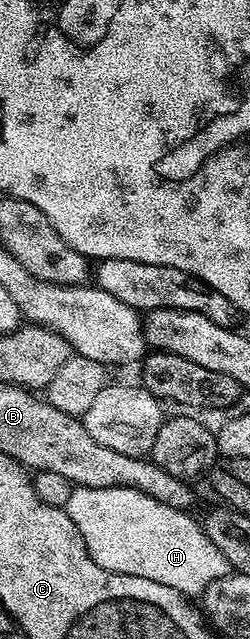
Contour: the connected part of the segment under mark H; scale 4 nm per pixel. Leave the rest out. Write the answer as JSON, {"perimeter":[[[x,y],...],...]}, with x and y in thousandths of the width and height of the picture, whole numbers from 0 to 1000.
{"perimeter":[[[300,762],[260,797],[272,811],[304,817],[304,829],[320,829],[320,842],[336,842],[352,867],[376,875],[384,886],[436,895],[512,898],[544,905],[608,905],[608,911],[688,917],[688,923],[724,926],[748,936],[804,934],[808,925],[848,911],[924,900],[916,878],[856,853],[848,842],[832,842],[788,812],[776,815],[732,797],[656,792],[656,786],[592,779],[592,773],[560,773],[560,767]]]}

